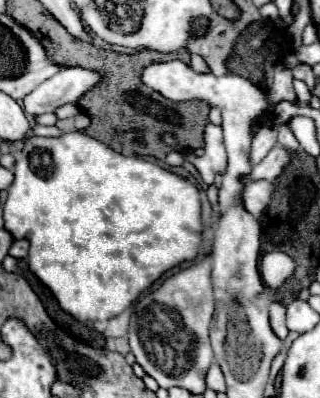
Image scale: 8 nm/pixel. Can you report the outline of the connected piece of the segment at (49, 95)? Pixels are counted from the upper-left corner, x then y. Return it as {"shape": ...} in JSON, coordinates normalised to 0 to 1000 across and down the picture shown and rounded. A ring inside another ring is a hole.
{"shape":[[[253,168],[191,173],[159,198],[134,204],[109,229],[72,244],[72,274],[84,289],[159,284],[203,259],[247,254],[272,229],[322,204],[303,178],[272,178]]]}

